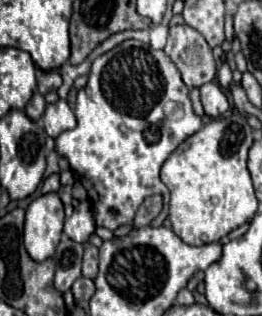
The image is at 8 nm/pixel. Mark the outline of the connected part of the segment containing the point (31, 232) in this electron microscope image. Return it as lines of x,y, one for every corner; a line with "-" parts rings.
57,193
35,197
25,209
23,243
35,261
49,259
61,239
63,231
63,203

